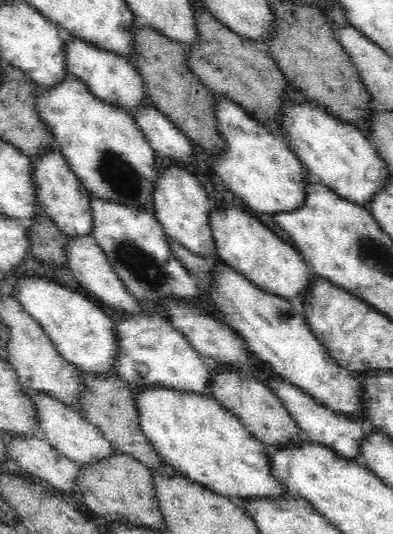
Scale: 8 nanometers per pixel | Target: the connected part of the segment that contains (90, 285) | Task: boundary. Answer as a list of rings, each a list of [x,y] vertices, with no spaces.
[[[93,235],[80,236],[79,239],[68,238],[67,242],[67,266],[70,267],[80,288],[88,294],[94,296],[94,300],[100,300],[108,312],[130,313],[130,315],[139,315],[143,311],[143,306],[136,300],[134,295],[128,292],[122,279],[116,274],[105,252],[100,248]]]

